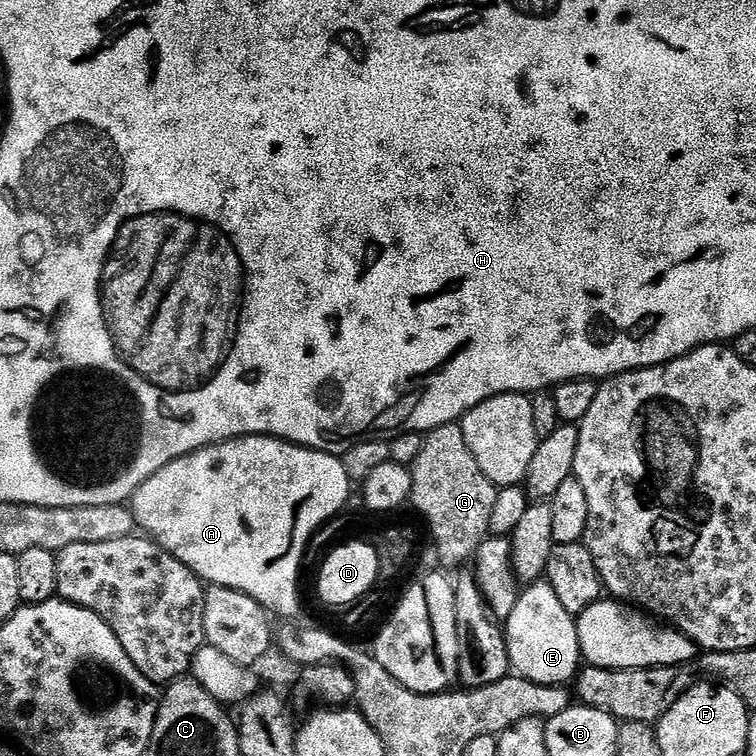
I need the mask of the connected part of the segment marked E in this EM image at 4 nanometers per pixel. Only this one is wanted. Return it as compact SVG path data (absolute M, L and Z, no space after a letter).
M546 580L529 583L519 593L518 602L504 628L508 657L515 675L536 685L562 686L569 683L568 680L573 681L582 664L575 621L573 613L562 606L554 588Z

